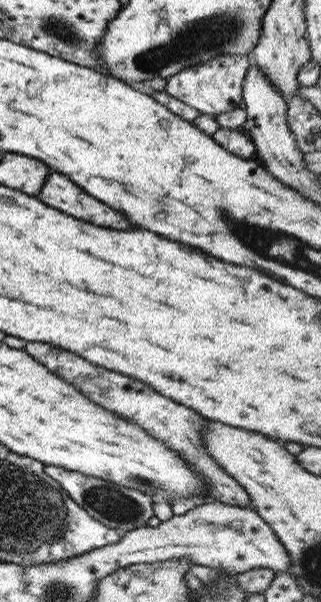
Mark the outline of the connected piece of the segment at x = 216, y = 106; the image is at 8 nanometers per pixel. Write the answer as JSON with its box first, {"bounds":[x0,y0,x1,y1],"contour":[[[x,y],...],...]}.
{"bounds":[164,54,250,115],"contour":[[[222,54],[194,64],[194,67],[182,68],[177,74],[166,78],[164,93],[196,109],[202,115],[210,115],[232,111],[236,105],[242,104],[242,82],[246,70],[250,66],[248,56],[232,56]]]}

